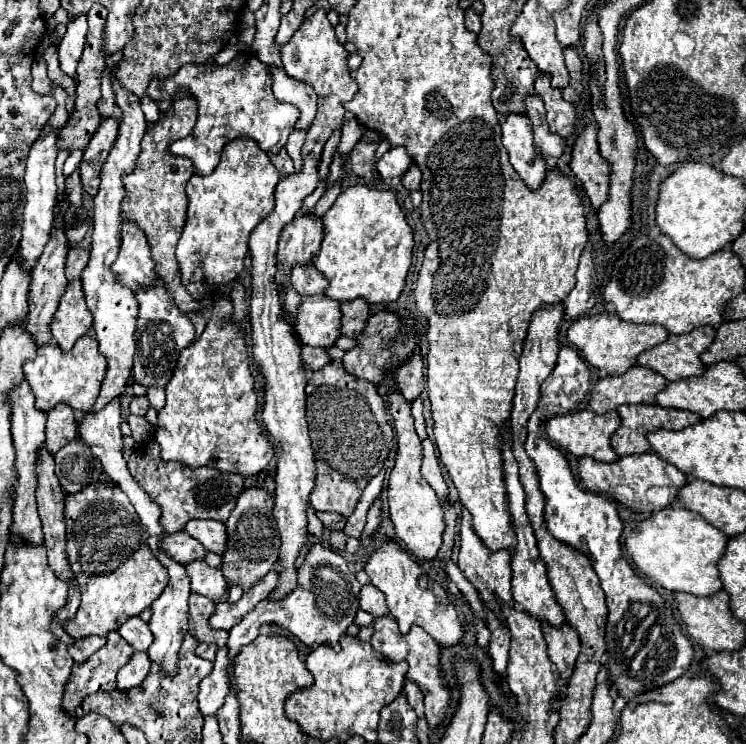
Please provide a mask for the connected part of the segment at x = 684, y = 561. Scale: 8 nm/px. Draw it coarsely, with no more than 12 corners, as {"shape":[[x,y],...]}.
{"shape":[[676,506],[640,522],[626,550],[672,592],[722,590],[730,538]]}

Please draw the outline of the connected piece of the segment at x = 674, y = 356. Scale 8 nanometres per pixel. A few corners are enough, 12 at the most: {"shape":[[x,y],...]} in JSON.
{"shape":[[714,326],[670,334],[638,356],[668,382],[702,376]]}

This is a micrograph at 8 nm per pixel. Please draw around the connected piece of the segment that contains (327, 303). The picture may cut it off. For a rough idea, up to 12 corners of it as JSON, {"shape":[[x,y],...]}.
{"shape":[[304,296],[296,320],[300,340],[334,346],[340,302]]}

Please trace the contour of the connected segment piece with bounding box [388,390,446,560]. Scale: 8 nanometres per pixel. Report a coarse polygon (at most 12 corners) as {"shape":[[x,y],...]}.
{"shape":[[388,394],[398,454],[388,478],[396,538],[434,560],[444,510],[422,478],[410,404]]}

